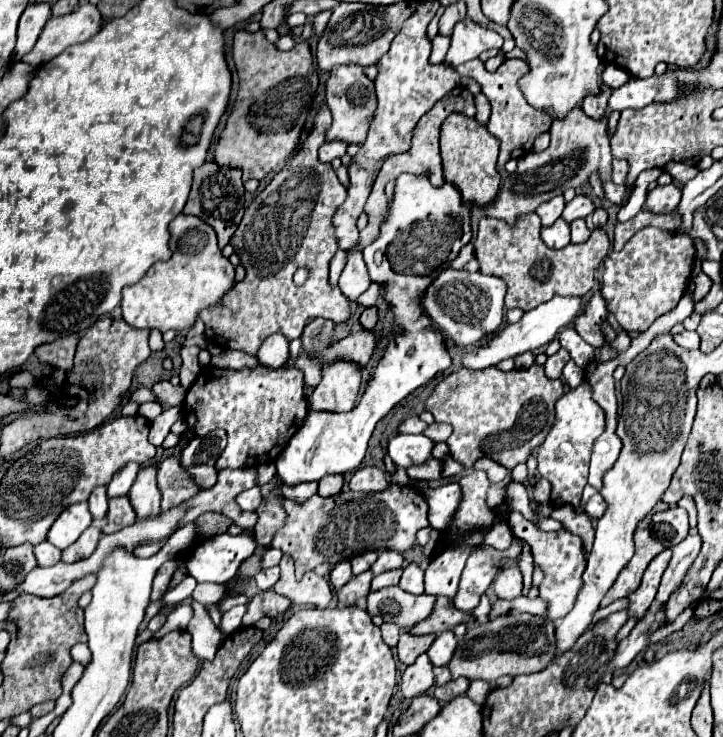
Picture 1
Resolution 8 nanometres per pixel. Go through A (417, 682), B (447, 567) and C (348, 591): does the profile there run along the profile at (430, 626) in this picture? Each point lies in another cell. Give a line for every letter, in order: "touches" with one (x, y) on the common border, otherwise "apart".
A: apart
B: touches (445, 596)
C: apart

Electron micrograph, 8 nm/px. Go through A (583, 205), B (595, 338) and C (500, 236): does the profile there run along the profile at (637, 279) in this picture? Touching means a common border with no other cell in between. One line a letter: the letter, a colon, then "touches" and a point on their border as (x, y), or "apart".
A: apart
B: touches (605, 301)
C: touches (605, 256)

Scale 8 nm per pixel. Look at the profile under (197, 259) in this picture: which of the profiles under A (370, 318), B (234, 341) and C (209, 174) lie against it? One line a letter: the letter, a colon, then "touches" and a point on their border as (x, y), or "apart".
A: apart
B: touches (220, 303)
C: touches (208, 224)

